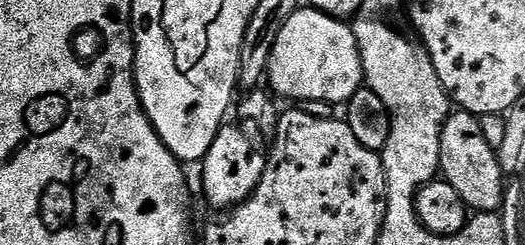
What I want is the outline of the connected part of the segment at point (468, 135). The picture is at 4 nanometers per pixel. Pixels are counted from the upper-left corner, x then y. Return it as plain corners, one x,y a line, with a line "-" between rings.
455,110
442,125
440,137
440,175
445,182
460,193
467,208
474,211
497,212
502,205
504,174
498,163
495,147
484,141
484,133
480,130
480,121
468,111

